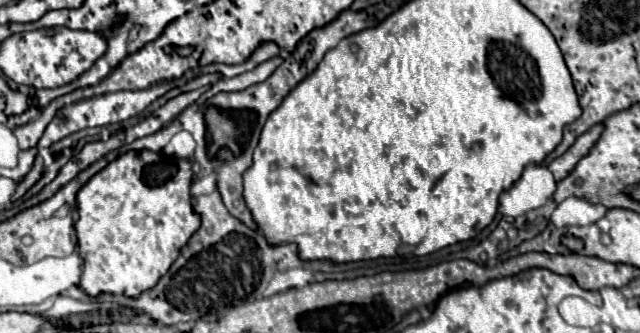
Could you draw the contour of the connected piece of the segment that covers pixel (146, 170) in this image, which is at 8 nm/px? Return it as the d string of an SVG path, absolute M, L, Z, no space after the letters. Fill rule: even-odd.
M130 150L112 160L82 186L78 192L76 238L80 256L84 260L84 272L80 280L84 292L90 296L100 292L138 296L140 292L156 286L156 282L178 258L180 248L200 226L200 216L192 206L190 194L192 176L192 162L186 158L166 156L162 152L156 154L152 150Z

